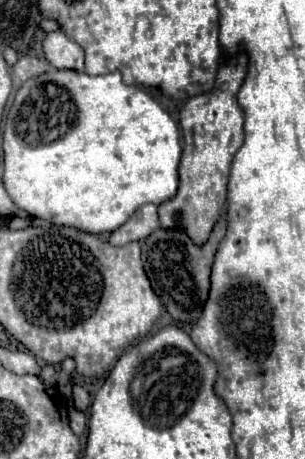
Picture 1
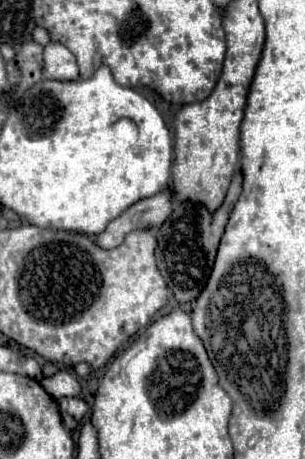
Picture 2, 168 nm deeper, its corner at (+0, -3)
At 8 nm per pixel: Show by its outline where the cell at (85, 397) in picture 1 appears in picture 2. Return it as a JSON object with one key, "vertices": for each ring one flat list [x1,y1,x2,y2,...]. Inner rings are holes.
{"vertices":[[58,371,56,375,52,375,48,379,42,379,40,383,54,399,80,397,80,393,82,393,82,387,80,387,76,375,72,375,68,371]]}

